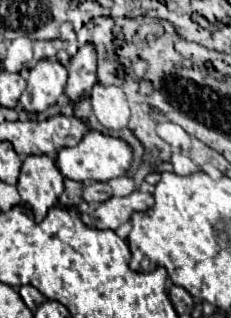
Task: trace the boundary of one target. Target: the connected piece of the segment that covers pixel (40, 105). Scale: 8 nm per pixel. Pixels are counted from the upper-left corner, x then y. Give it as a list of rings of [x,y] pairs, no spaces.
[[[39,60],[27,76],[27,90],[21,104],[29,112],[43,112],[63,94],[67,84],[67,68],[57,60]]]

